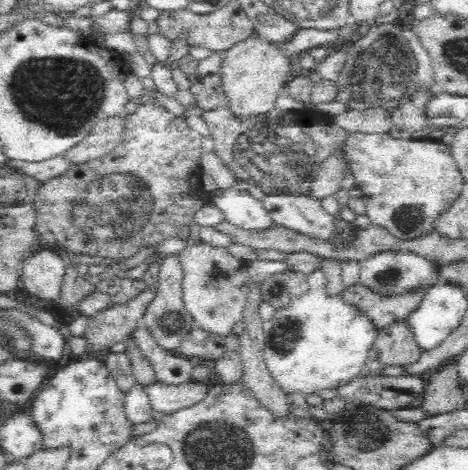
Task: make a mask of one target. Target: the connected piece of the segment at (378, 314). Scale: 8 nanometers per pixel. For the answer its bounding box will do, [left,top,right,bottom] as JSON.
[341,283,426,332]

